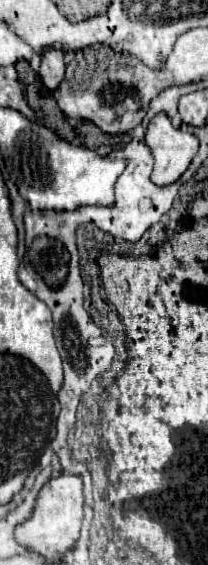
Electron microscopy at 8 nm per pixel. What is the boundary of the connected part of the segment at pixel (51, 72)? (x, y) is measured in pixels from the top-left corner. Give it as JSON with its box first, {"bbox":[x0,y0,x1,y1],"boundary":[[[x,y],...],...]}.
{"bbox":[40,49,66,91],"boundary":[[[52,49],[52,53],[54,57],[48,57],[48,51],[44,53],[42,65],[40,65],[40,77],[48,89],[56,91],[66,73],[66,61],[64,61],[66,53],[62,49]]]}

